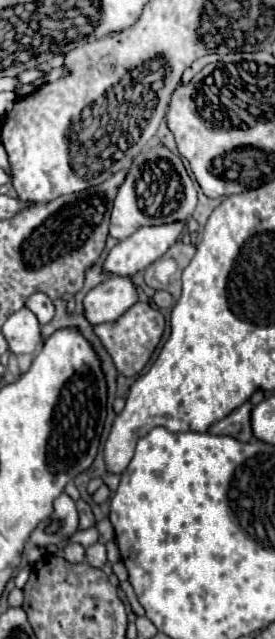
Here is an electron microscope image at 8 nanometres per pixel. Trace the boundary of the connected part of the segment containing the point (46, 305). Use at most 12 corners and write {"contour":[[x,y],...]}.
{"contour":[[33,293],[25,303],[39,319],[49,323],[55,315],[45,293]]}

